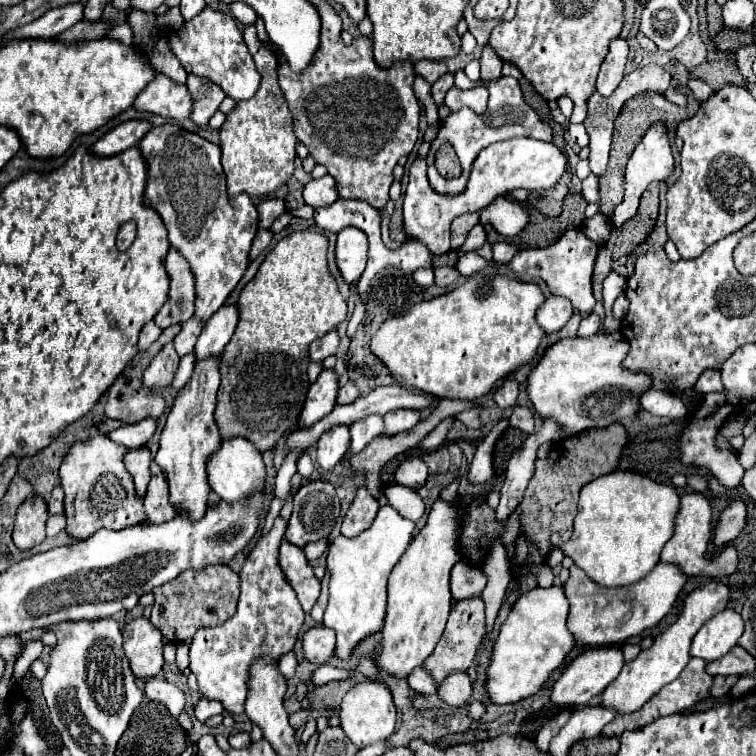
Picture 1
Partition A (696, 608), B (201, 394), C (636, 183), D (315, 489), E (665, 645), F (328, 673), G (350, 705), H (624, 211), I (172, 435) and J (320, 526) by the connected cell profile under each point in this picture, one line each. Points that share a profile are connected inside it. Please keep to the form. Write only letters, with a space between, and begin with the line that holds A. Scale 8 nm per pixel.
A E
B I
C H
D J
F
G

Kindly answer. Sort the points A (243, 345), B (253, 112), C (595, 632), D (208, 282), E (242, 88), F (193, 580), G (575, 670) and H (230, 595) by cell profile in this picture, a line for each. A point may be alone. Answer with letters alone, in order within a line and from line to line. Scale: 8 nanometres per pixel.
A
B
C
D
E
F H
G

